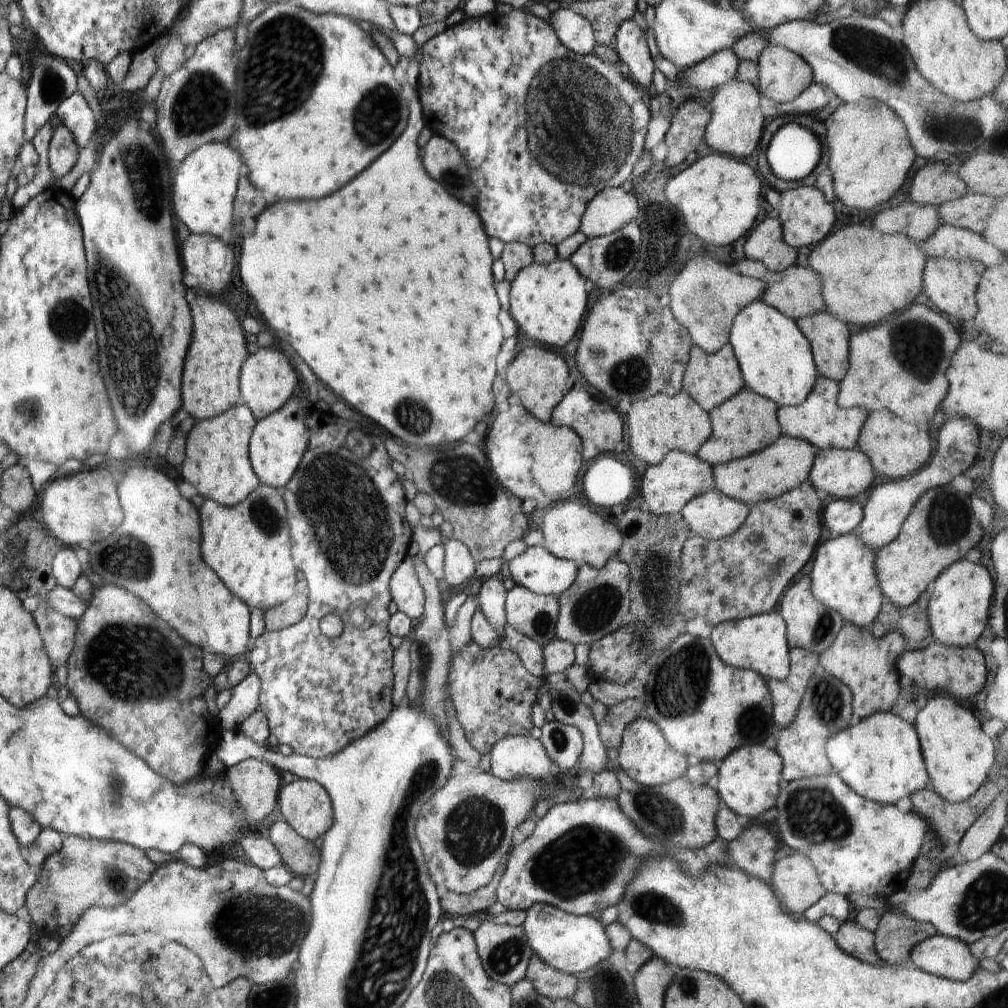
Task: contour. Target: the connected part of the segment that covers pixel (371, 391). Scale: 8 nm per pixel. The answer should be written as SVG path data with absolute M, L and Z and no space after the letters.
M410 98L408 102L408 126L396 142L376 158L360 176L348 182L342 190L322 198L322 200L282 200L268 210L264 210L256 220L256 230L240 242L240 262L238 270L246 290L258 302L258 308L272 330L286 338L298 356L308 364L308 368L332 390L336 396L344 398L348 406L360 414L374 420L394 438L400 436L402 442L412 446L442 446L460 442L474 426L492 412L494 396L492 384L496 380L496 354L502 346L502 326L498 322L501 304L492 284L492 256L488 250L486 232L478 220L478 214L458 198L450 196L436 180L432 180L420 162L418 134L422 130L420 98Z

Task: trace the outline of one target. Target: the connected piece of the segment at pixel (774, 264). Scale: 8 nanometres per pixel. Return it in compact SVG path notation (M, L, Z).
M769 216L749 232L744 254L762 262L768 270L782 272L796 264L797 249L786 244L778 217Z

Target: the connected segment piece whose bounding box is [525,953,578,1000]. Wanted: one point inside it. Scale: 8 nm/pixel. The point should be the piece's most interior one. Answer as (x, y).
(554, 984)

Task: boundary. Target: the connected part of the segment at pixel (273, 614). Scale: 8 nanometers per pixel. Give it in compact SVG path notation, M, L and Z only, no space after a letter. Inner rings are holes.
M306 580L296 581L294 596L280 606L264 611L266 631L277 631L302 620L304 610L308 608L309 590Z

